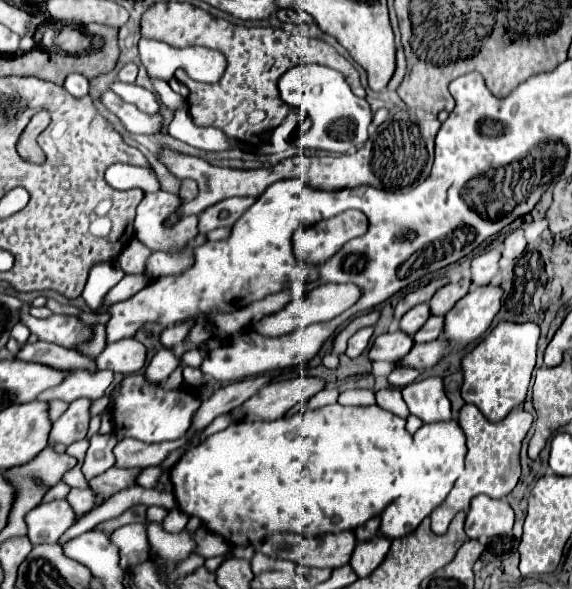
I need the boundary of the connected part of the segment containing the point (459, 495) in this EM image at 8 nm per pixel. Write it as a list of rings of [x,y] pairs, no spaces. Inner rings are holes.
[[[465,404],[459,410],[457,422],[467,436],[465,472],[457,478],[457,482],[455,482],[453,490],[449,492],[449,496],[445,498],[445,502],[431,512],[431,530],[435,534],[445,534],[453,516],[461,510],[467,510],[471,498],[475,498],[477,494],[487,494],[491,498],[503,498],[515,488],[515,484],[519,482],[519,476],[521,476],[519,450],[521,450],[523,438],[527,436],[529,428],[531,428],[533,416],[521,408],[515,408],[501,422],[493,424],[479,412],[477,406]]]

